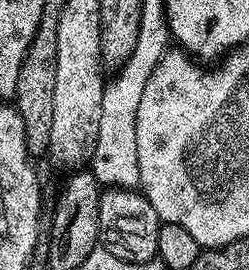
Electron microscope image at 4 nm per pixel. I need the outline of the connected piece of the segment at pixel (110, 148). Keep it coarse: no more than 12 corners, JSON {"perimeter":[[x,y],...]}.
{"perimeter":[[119,73],[102,95],[99,184],[140,183],[134,113],[146,83]]}

